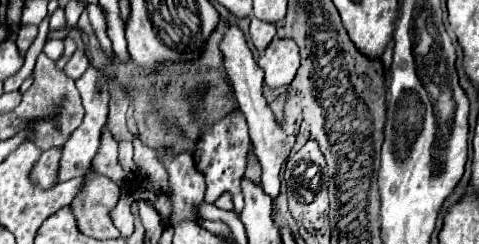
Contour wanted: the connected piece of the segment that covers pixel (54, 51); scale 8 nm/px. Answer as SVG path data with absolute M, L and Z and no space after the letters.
M48 40L46 46L44 46L44 52L46 52L48 58L58 60L58 58L62 58L62 54L64 54L64 42L62 42L62 40Z

